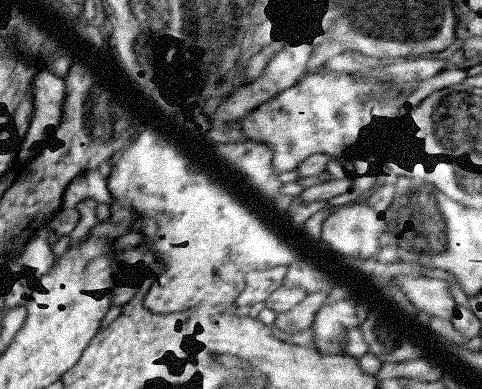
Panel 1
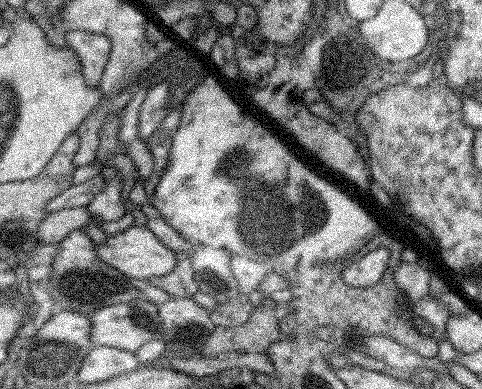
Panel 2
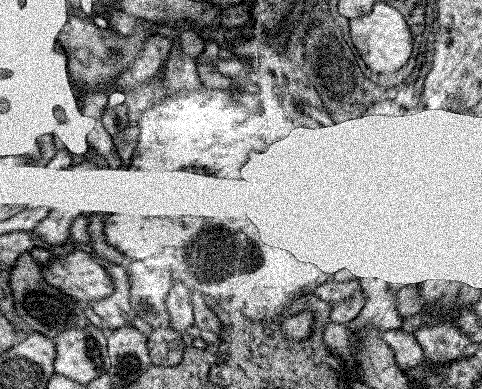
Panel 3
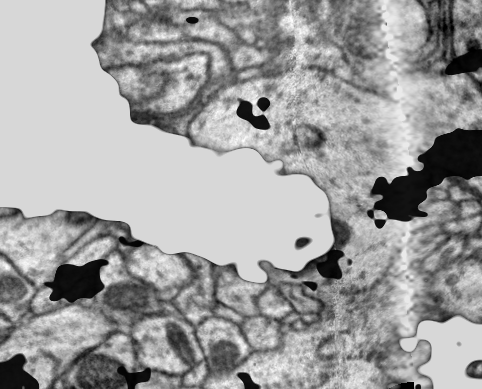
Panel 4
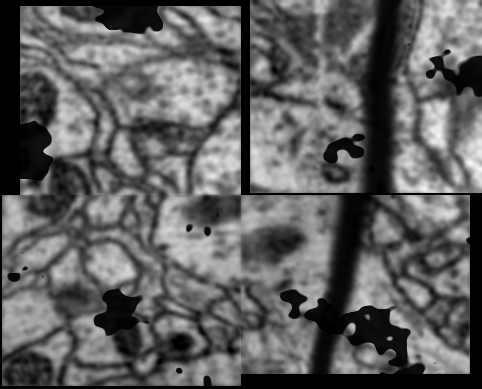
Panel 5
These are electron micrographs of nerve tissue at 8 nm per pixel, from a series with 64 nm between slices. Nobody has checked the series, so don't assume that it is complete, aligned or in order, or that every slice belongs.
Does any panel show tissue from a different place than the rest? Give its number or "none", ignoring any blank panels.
none

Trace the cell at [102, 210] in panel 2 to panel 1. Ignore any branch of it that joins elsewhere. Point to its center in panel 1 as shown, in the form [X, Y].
[354, 228]

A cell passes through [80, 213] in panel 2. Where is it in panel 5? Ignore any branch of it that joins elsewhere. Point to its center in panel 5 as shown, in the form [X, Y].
[45, 250]

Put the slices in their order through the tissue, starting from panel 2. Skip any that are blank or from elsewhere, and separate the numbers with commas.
2, 3, 4, 5, 1

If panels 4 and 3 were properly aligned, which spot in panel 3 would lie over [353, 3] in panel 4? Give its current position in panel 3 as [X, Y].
[319, 32]

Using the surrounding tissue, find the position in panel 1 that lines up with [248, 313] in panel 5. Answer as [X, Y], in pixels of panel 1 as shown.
[247, 307]

